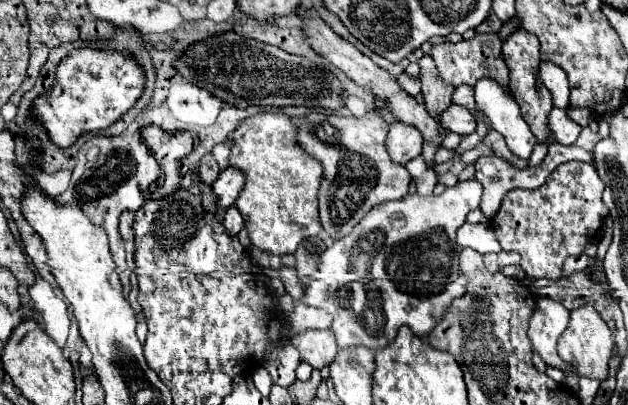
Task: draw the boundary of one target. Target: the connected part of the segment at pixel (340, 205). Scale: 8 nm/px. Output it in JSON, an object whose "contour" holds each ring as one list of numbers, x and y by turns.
{"contour":[[370,111,364,117,308,113,298,121,298,145,310,157,318,159,324,169,318,191,318,213,324,231,332,239,346,237,374,205,402,199,408,193,408,185,412,181,410,173,404,165,390,161,384,145,386,135,388,125,376,111]]}

